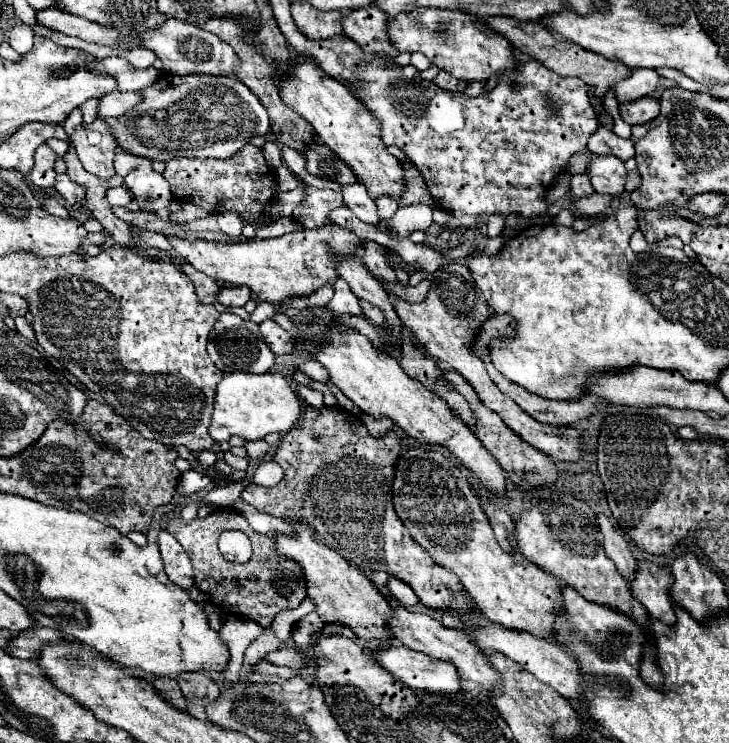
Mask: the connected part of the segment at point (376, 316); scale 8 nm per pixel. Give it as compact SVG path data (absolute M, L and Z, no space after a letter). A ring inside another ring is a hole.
M359 301L359 303L361 303L361 309L363 309L363 315L365 315L371 323L375 323L375 325L385 325L383 313L381 313L381 309L379 309L377 305L371 305L371 303L367 303L367 301Z

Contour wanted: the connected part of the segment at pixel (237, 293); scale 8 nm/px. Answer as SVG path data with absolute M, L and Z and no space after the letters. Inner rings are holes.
M221 285L219 293L217 293L217 301L223 305L245 305L249 301L251 291L245 285L239 287L225 287Z

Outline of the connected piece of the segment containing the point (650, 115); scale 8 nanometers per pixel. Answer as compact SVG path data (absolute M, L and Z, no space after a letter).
M649 95L641 97L639 101L623 101L623 105L619 105L619 113L629 125L649 123L659 113L659 101Z

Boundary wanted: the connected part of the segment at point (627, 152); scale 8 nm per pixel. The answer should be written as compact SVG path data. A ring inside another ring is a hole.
M599 125L599 129L589 137L589 143L587 143L589 151L593 155L617 155L619 159L627 161L629 157L635 155L635 149L633 149L633 141L631 139L623 139L623 137L617 137L611 129L607 129L605 125Z

